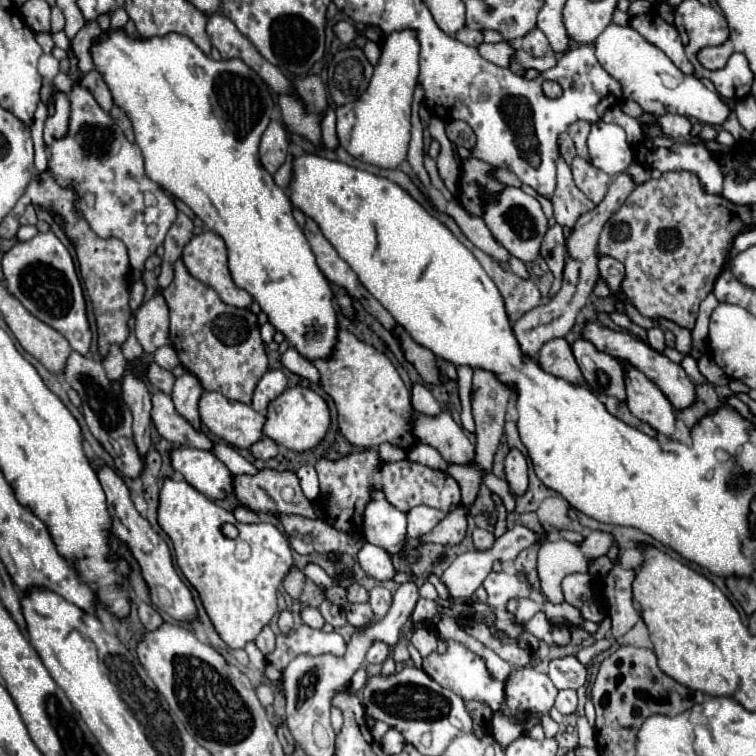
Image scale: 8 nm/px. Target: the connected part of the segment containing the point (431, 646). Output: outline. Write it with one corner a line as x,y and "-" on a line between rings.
417,627
413,631
413,637
411,637
411,643
421,653
421,657
431,655
437,649
437,641
439,641
439,637
429,627

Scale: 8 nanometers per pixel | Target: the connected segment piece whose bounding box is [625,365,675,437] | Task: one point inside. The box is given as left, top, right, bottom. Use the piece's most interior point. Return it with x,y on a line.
644,398

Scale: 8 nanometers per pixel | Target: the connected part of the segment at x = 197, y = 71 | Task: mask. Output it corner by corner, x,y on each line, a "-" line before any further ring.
123,27
103,31
91,45
89,53
95,69
101,73
113,95
113,103
119,105
133,123
135,141
145,157
147,177
189,205
211,231
223,237
235,285
253,295
267,313
269,323
281,331
303,357
309,361
329,357
337,335
337,313
333,307
331,285
317,267
315,255
301,227
293,219
289,197
275,185
273,175
261,165
259,141
227,133
223,121
219,121
219,113
215,113
215,105
211,105
211,81
215,81
219,73
231,73
231,77
235,77
235,59
213,61
189,37
179,33
141,39
129,37

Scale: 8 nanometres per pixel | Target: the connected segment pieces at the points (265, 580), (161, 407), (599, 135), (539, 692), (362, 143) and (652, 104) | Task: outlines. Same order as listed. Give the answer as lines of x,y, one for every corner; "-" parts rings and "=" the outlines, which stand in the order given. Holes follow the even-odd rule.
169,477
163,479
159,495
159,525
171,537
177,565
197,589
221,639
233,649
243,649
277,611
277,587
293,565
287,537
271,523
239,523
231,511
209,501
209,497
195,491
187,481
175,481
-
225,523
233,523
239,529
237,539
229,539
221,533
-
239,541
247,541
251,547
251,555
245,561
235,557
235,545
=
161,391
153,393
151,417
163,439
167,439
175,445
183,445
183,447
195,447
195,449
203,449
203,451
213,449
213,441
203,431
195,433
191,423
177,413
171,395
161,393
=
597,121
591,125
589,133
589,155
591,163
605,171
609,177
615,177
633,163
633,149
627,143
623,127
615,123
=
517,667
505,681
505,703
499,711
511,719
511,709
515,709
515,703
531,703
527,714
539,717
539,723
545,729
545,737
555,737
559,727
549,715
555,697
557,689
545,673
539,673
533,667
=
413,29
389,33
381,43
381,57
375,65
367,91
359,97
357,103
337,107
337,135
341,147
365,163
383,169
397,167
407,155
411,131
409,117
417,77
419,77
417,33
=
609,25
595,41
595,55
601,67
621,83
623,97
637,101
643,111
659,117
665,113
677,113
685,117
695,117
707,125
721,125
727,115
729,107
717,97
717,93
709,91
701,79
695,75
681,73
673,61
655,45
645,41
635,29

